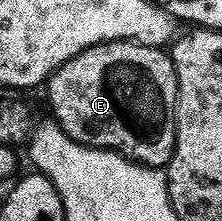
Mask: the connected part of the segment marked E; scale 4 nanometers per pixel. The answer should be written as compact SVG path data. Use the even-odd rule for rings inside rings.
M119 41L117 43L97 43L88 49L84 49L80 53L76 53L76 57L72 57L68 61L64 61L64 65L56 68L50 78L44 84L46 90L46 103L50 106L53 122L64 133L68 133L68 137L72 137L72 141L83 143L86 147L103 147L106 151L114 151L117 155L123 155L126 159L132 160L134 163L142 163L145 167L165 168L170 162L170 158L174 155L174 142L176 141L176 117L174 110L176 109L176 101L178 100L178 78L176 77L176 69L174 62L171 61L169 54L161 47L149 47L148 45L140 45L139 43L131 43L129 41Z

